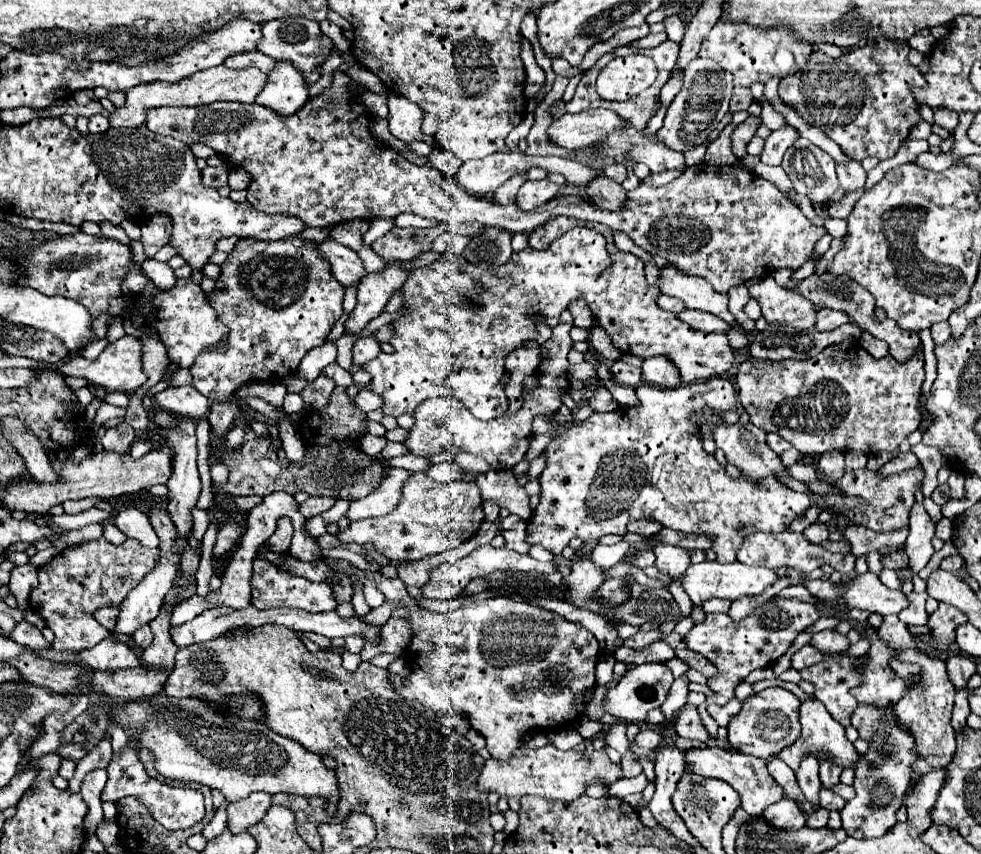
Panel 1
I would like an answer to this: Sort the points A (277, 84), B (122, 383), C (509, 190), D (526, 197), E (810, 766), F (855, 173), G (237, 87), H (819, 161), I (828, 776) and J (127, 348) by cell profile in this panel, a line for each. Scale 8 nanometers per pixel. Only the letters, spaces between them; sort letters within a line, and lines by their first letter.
A
B J
C
D
E
F
G
H
I

